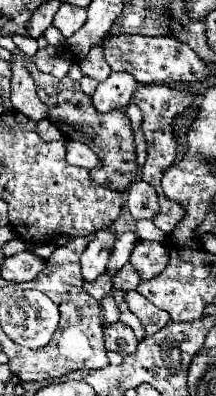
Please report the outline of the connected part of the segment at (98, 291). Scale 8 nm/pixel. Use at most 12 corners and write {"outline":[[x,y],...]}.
{"outline":[[110,275],[84,283],[84,289],[98,301],[112,293]]}

